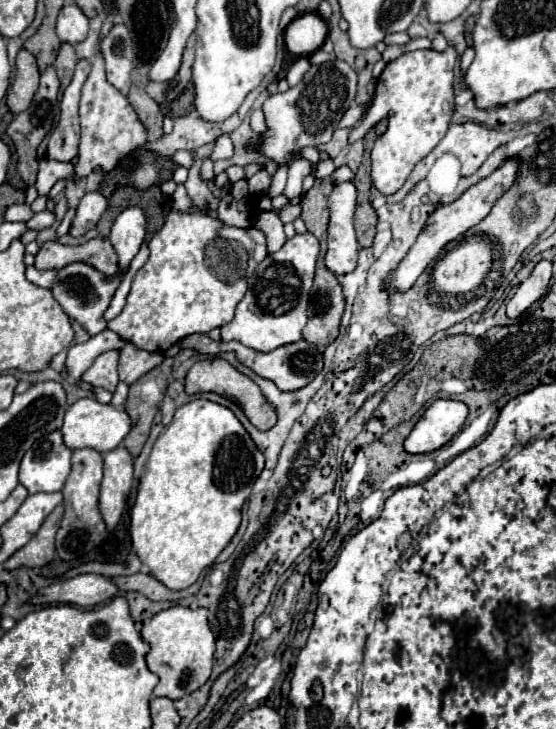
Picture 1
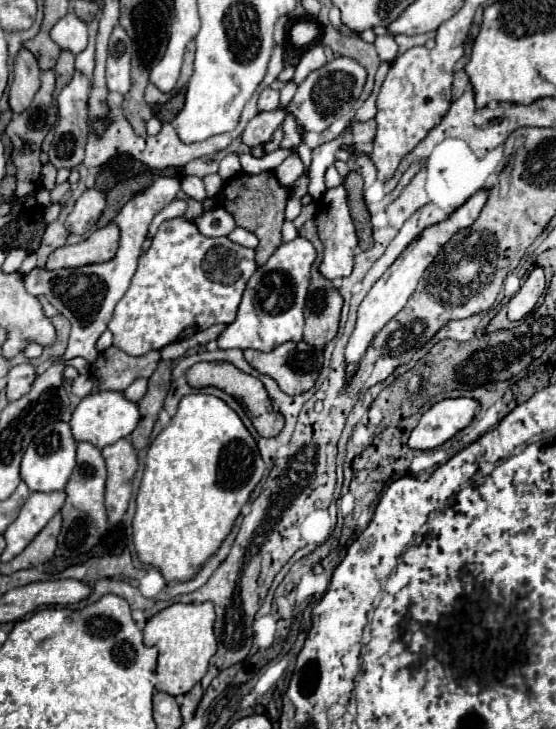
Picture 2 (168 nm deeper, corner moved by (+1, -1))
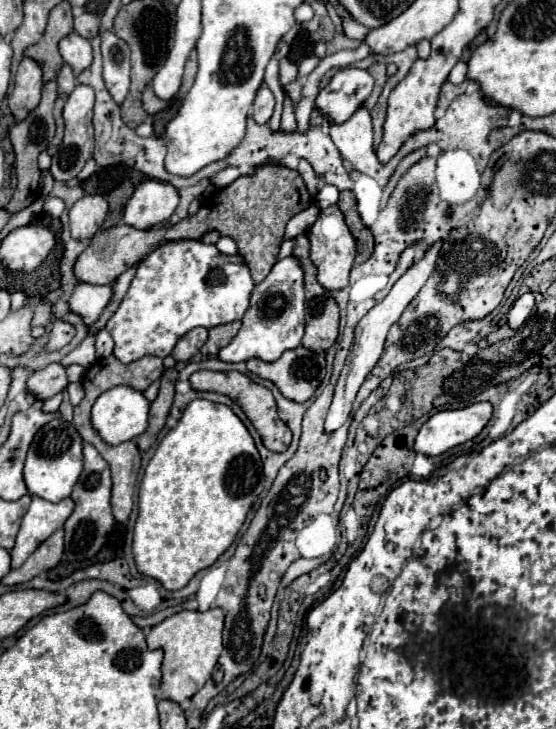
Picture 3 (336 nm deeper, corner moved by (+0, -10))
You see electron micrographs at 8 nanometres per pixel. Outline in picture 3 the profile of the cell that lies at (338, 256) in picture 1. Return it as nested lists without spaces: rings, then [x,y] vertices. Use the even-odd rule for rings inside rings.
[[[330,205],[328,209],[320,211],[316,223],[312,225],[312,229],[308,233],[308,239],[310,239],[310,261],[318,269],[318,275],[316,275],[318,283],[328,291],[348,287],[348,275],[350,275],[354,255],[356,255],[356,241],[350,235],[348,225],[344,223],[344,217],[342,217],[338,205]]]

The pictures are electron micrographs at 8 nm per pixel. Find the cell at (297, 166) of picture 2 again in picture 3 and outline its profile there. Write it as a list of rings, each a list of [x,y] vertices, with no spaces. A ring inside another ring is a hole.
[[[284,91],[284,111],[282,111],[282,131],[294,131],[296,129],[296,117],[294,117],[296,105]]]

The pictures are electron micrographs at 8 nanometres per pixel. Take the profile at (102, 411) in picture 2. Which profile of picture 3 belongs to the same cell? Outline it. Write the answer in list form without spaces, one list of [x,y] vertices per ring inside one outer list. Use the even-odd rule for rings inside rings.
[[[118,385],[118,387],[108,389],[106,393],[102,393],[96,399],[96,403],[92,407],[92,425],[108,445],[118,445],[118,443],[130,441],[146,431],[148,409],[150,409],[150,401],[144,397],[142,391],[128,387],[128,385]]]

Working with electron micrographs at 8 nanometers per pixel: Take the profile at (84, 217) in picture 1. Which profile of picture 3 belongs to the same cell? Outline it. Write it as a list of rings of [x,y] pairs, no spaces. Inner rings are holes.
[[[84,195],[70,209],[70,233],[74,239],[92,239],[108,215],[108,203],[102,195]]]

